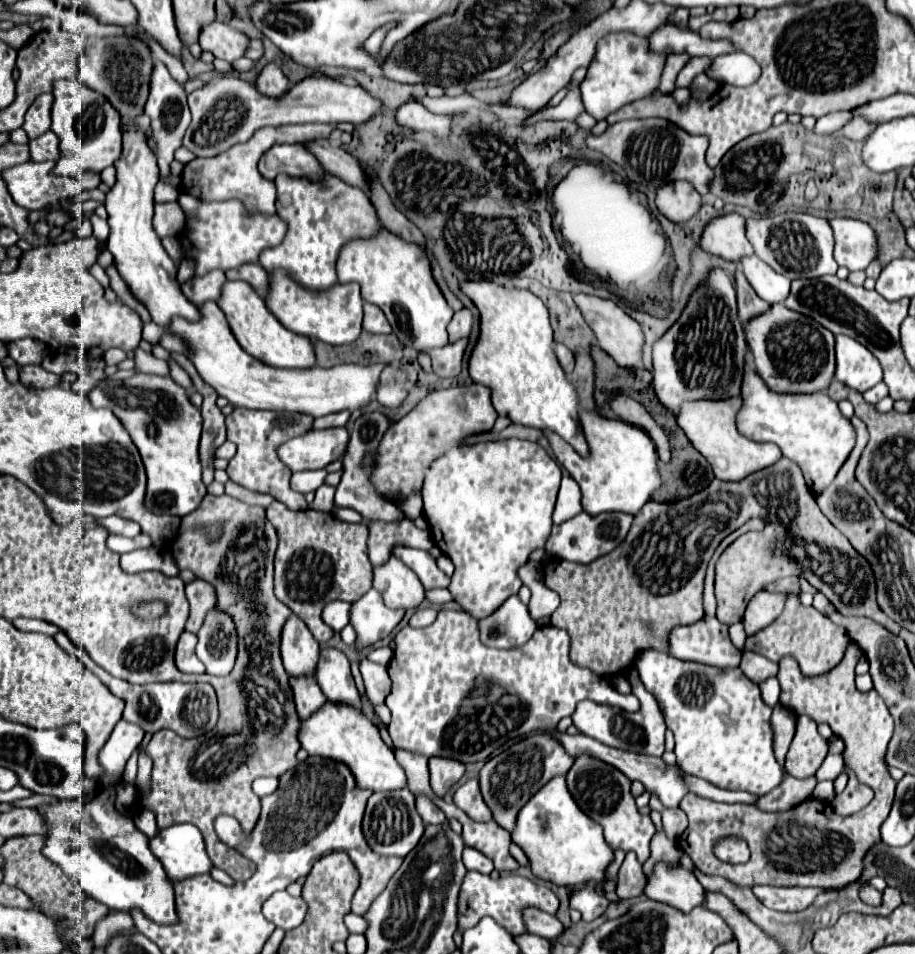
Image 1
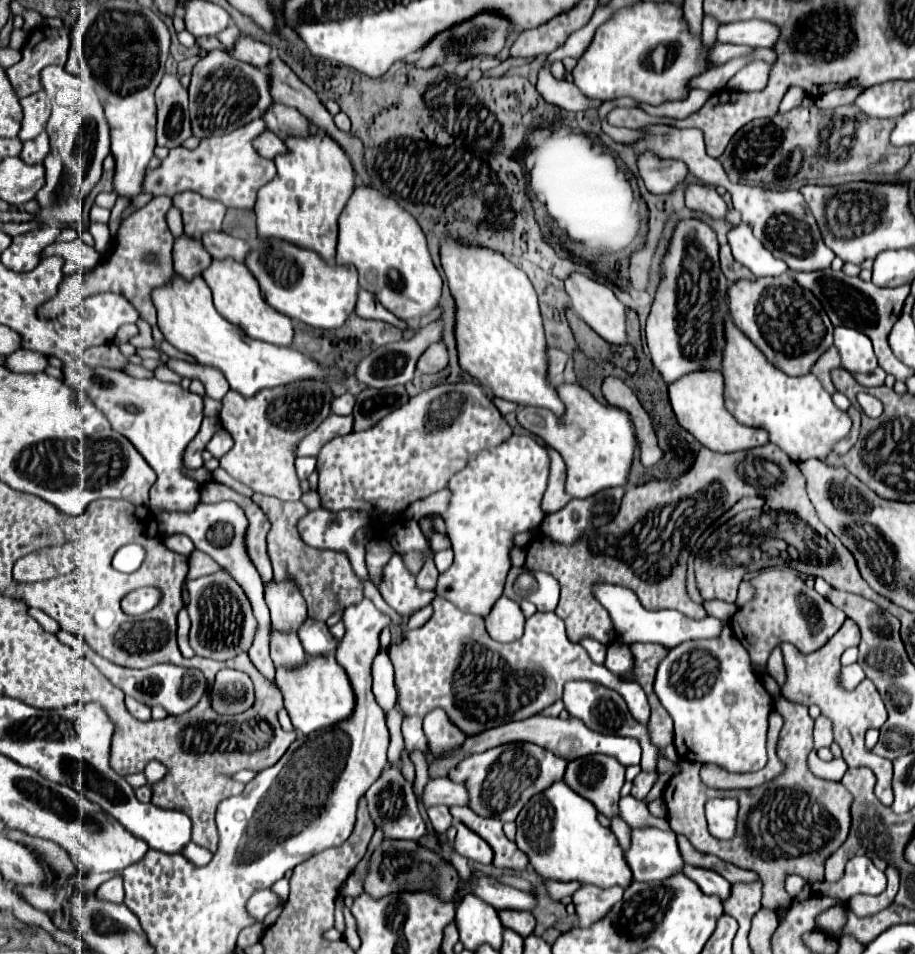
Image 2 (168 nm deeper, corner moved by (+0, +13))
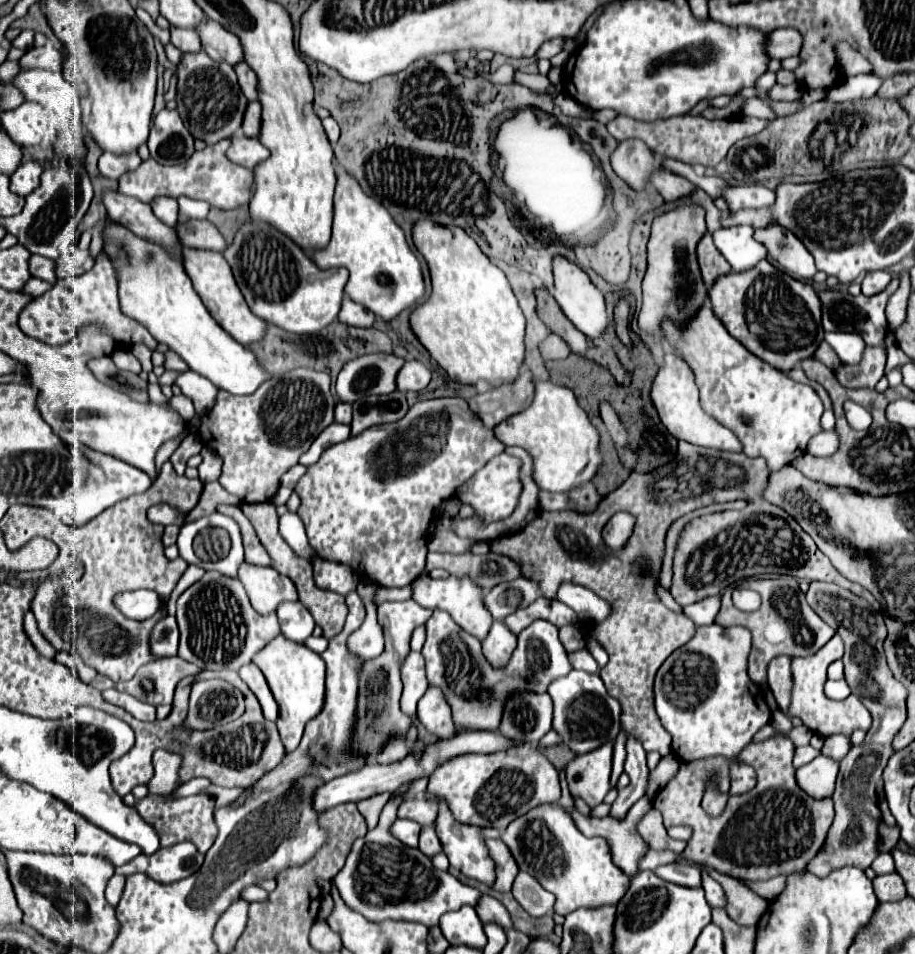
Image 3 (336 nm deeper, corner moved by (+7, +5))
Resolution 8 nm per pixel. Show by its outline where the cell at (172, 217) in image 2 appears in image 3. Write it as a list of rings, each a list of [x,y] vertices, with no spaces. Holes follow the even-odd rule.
[[[161,197],[157,201],[151,203],[153,207],[153,213],[169,227],[175,227],[177,225],[177,199],[173,197]]]

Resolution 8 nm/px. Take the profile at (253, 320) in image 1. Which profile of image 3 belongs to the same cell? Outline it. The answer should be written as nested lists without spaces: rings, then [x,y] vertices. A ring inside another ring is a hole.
[[[185,247],[185,271],[191,277],[197,295],[201,297],[205,307],[211,311],[211,317],[227,333],[231,333],[243,345],[257,343],[265,337],[267,323],[249,311],[249,307],[245,303],[245,297],[243,297],[243,293],[239,291],[239,287],[235,283],[231,267],[229,267],[229,263],[225,261],[225,257],[221,253],[215,253],[215,251],[189,251]]]

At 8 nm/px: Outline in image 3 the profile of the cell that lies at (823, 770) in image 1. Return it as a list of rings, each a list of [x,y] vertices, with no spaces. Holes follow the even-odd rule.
[[[819,755],[811,763],[797,769],[797,783],[801,785],[803,791],[807,791],[815,799],[831,797],[835,779],[837,779],[837,771],[839,771],[837,761],[825,755]]]

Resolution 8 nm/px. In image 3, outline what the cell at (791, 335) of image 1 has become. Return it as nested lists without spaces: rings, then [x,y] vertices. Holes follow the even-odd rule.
[[[761,261],[753,271],[723,275],[709,289],[709,299],[725,329],[753,355],[783,373],[809,359],[823,341],[821,303],[815,289],[775,269],[769,261]]]

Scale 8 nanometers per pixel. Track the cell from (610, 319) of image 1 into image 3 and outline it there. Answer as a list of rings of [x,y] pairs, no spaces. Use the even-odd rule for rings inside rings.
[[[555,257],[553,261],[553,275],[555,275],[555,301],[559,303],[561,311],[569,317],[569,321],[583,331],[589,339],[599,339],[603,337],[607,325],[609,325],[609,315],[605,311],[605,297],[603,293],[591,283],[587,273],[579,269],[575,263],[569,263],[563,257]]]

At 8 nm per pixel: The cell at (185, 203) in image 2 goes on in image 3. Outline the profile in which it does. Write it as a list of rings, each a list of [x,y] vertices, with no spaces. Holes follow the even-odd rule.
[[[179,197],[179,225],[191,221],[191,219],[207,219],[209,203],[195,201],[189,197]]]

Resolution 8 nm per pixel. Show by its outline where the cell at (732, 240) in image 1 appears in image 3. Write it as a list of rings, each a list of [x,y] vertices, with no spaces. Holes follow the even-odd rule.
[[[661,169],[661,171],[653,173],[651,183],[655,185],[655,189],[663,195],[663,199],[667,203],[673,203],[673,201],[679,201],[683,197],[689,197],[695,191],[693,183],[689,183],[685,177],[675,175],[675,173],[667,171],[667,169]]]

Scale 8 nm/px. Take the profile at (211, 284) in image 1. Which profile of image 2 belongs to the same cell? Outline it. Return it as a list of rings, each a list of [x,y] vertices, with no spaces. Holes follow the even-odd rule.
[[[180,235],[174,239],[172,255],[174,255],[174,273],[182,275],[184,279],[200,275],[212,261],[208,251],[204,251],[200,239],[192,239],[188,235]]]

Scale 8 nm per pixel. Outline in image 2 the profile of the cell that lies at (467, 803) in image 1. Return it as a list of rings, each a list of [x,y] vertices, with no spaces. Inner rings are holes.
[[[430,779],[422,791],[420,801],[424,807],[430,807],[430,805],[454,807],[454,805],[468,803],[468,793],[464,785],[454,783],[450,779]]]

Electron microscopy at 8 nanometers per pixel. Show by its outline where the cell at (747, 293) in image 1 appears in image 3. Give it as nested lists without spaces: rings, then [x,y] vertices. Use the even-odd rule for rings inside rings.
[[[707,233],[705,239],[701,239],[701,245],[697,245],[697,257],[701,263],[701,273],[705,275],[705,283],[709,283],[709,287],[713,287],[721,275],[731,273],[729,263],[725,263],[725,257],[713,245],[711,233]]]

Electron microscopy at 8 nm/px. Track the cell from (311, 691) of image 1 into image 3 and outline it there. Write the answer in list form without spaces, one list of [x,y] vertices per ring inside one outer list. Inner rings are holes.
[[[207,571],[201,581],[193,583],[177,599],[177,623],[181,631],[179,657],[195,663],[199,669],[233,669],[251,661],[263,647],[273,641],[281,629],[277,615],[259,615],[241,587],[239,579],[229,579],[217,571]]]

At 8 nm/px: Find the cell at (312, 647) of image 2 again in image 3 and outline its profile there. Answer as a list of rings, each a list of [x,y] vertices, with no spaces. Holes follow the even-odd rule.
[[[297,601],[297,603],[281,603],[281,607],[277,609],[277,617],[279,617],[279,625],[281,625],[281,633],[295,641],[295,643],[305,643],[307,637],[311,637],[315,621],[311,617],[311,613]]]

